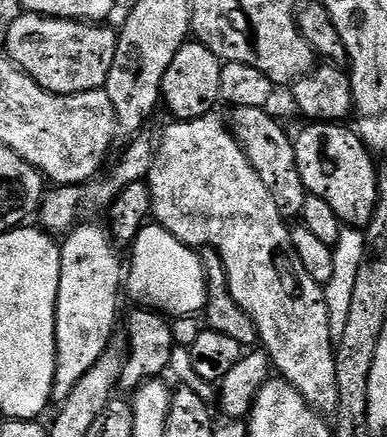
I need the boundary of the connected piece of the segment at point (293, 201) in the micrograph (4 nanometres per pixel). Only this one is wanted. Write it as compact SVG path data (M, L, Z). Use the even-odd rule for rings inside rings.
M236 106L229 112L231 114L230 118L228 117L228 125L231 134L241 144L252 168L256 168L256 176L264 180L264 188L272 192L272 200L276 200L282 217L287 220L297 219L308 195L304 188L304 180L300 180L300 168L296 164L294 138L286 135L285 128L269 114L269 109Z

